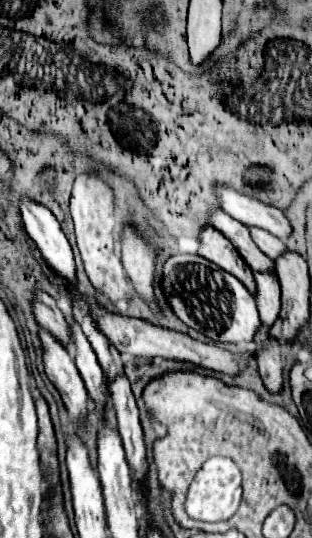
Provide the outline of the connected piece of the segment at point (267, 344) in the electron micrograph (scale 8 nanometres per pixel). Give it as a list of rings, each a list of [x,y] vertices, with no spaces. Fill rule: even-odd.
[[[263,326],[257,336],[257,366],[265,388],[271,394],[279,394],[283,388],[283,358],[277,344],[267,336],[267,328]]]

